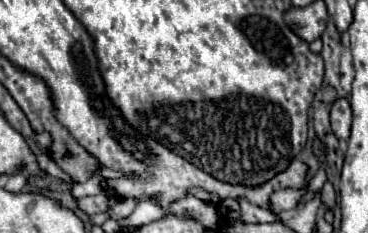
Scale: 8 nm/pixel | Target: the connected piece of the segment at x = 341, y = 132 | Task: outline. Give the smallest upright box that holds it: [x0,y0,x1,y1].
[331,97,351,141]

